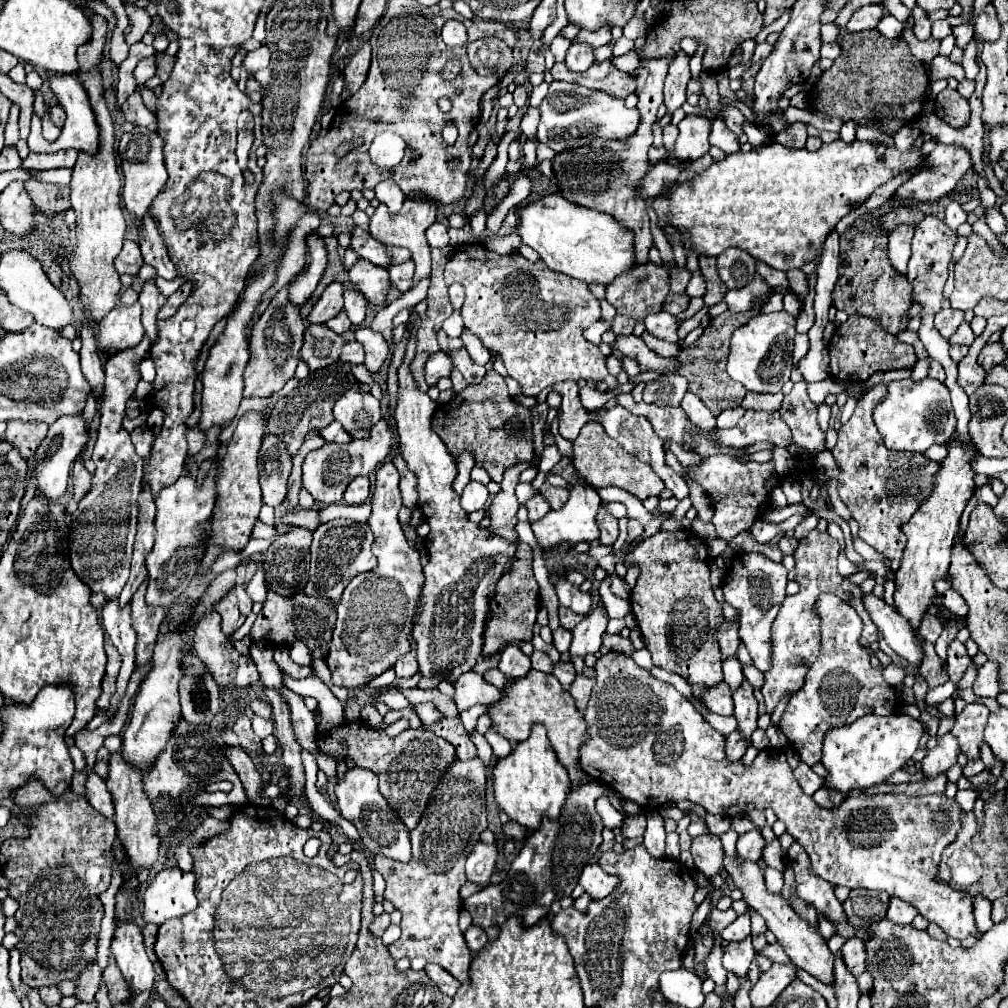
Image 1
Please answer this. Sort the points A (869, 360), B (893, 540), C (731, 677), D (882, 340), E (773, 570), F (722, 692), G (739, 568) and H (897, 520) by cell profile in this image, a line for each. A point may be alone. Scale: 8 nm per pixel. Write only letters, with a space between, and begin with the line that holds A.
A D
B H
C
E G
F

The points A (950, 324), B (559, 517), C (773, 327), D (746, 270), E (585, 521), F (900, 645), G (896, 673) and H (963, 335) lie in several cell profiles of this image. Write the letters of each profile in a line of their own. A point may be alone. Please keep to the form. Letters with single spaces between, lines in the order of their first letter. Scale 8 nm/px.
A
B E
C
D
F
G
H

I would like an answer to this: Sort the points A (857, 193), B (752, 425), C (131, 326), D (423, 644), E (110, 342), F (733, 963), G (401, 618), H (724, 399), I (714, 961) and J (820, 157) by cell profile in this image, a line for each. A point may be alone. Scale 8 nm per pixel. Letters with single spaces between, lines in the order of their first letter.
A J
B
C E
D
F
G
H
I

